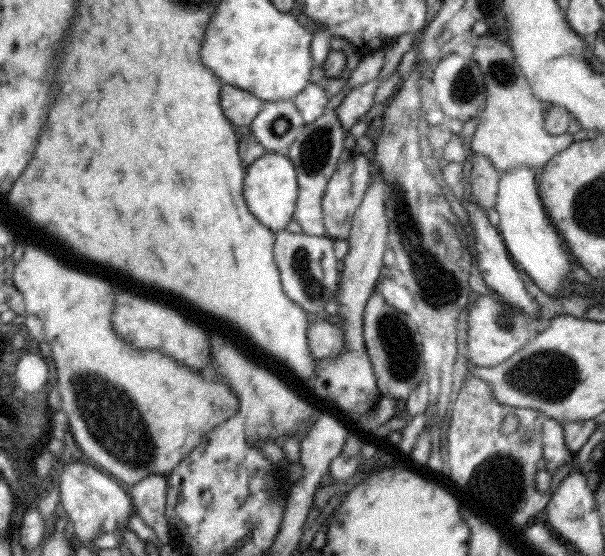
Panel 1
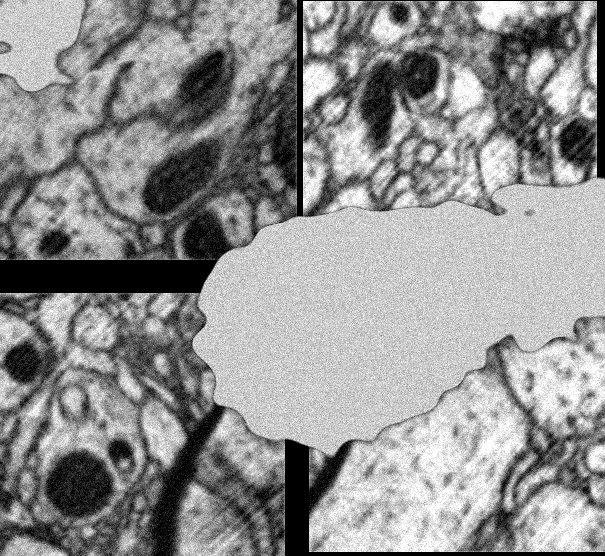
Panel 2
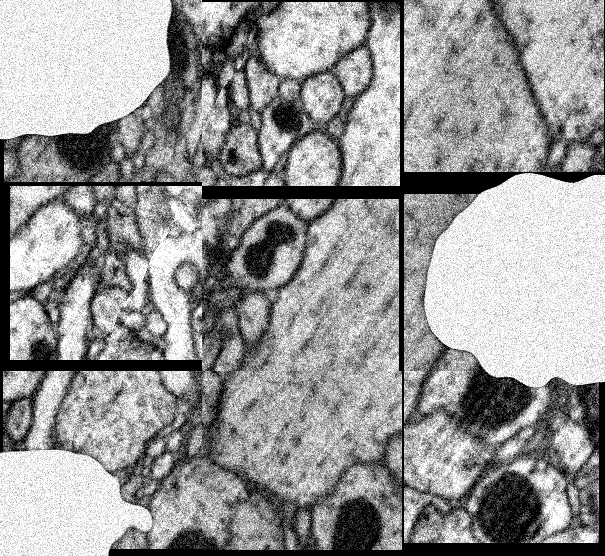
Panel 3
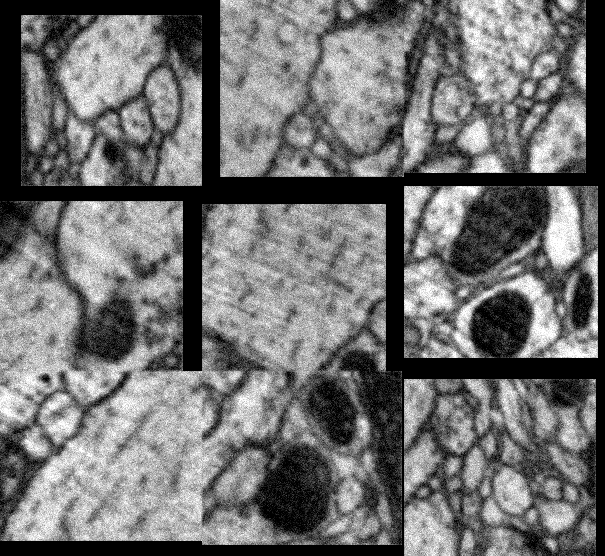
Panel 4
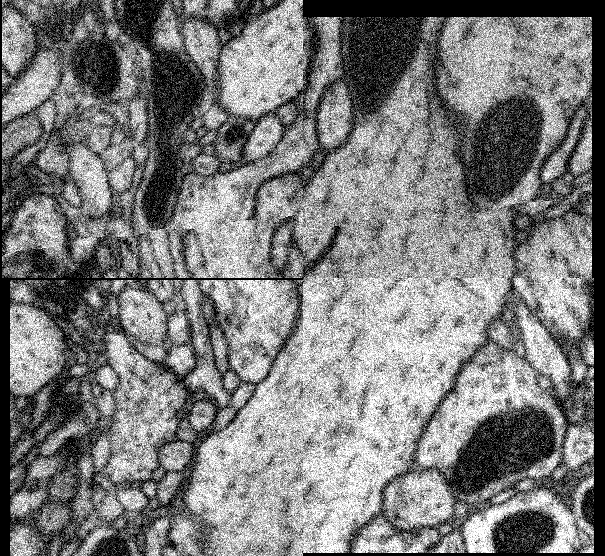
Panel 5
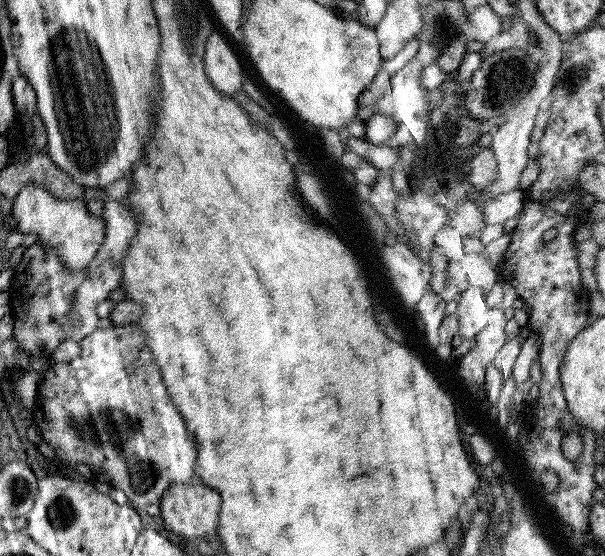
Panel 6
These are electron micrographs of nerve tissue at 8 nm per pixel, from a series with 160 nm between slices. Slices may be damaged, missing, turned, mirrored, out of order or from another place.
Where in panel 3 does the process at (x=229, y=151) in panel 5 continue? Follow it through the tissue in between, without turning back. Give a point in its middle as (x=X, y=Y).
(x=263, y=85)

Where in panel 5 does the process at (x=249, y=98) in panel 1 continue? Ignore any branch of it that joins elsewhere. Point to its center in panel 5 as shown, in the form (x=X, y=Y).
(x=334, y=115)

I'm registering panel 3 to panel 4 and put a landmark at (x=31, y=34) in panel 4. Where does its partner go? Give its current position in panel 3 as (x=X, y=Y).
(x=203, y=36)

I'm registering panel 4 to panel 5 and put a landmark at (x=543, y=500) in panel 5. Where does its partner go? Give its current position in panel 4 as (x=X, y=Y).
(x=531, y=283)

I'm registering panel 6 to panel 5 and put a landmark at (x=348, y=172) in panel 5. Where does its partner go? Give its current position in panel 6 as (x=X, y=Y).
(x=221, y=109)

